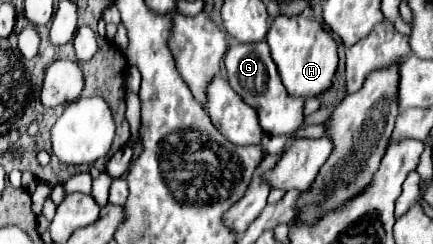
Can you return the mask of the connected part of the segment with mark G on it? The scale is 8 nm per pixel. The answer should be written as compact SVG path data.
M232 43L226 57L224 65L228 69L228 81L230 87L250 105L256 109L260 125L264 133L268 135L284 135L292 133L298 129L304 121L302 109L304 109L304 99L292 99L286 95L286 87L280 81L280 75L276 71L276 65L270 57L270 49L266 43Z

